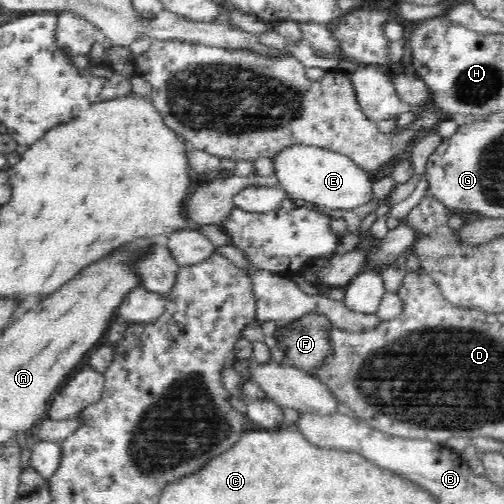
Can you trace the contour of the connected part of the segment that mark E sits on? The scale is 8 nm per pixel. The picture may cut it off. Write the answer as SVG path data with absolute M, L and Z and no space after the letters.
M294 145L282 150L272 160L276 169L276 178L279 180L278 186L294 200L305 200L316 207L356 210L358 206L366 206L372 198L374 199L373 176L343 154L312 145Z

